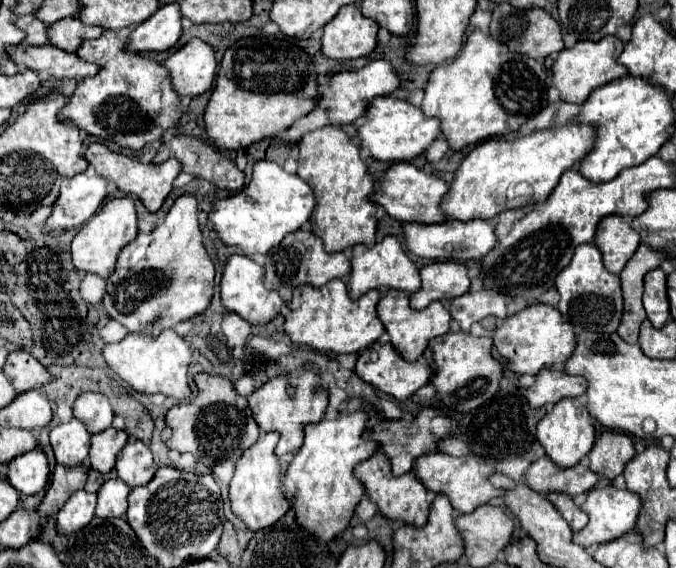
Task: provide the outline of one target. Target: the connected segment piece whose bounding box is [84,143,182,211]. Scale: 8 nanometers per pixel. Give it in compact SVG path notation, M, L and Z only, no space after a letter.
M90 143L84 151L84 157L90 161L90 165L96 167L98 173L106 175L120 191L128 191L142 199L142 203L148 207L148 211L158 211L164 203L164 199L172 191L172 181L182 171L182 163L178 159L168 159L164 163L142 163L130 155L124 155L118 149L110 149L106 143Z

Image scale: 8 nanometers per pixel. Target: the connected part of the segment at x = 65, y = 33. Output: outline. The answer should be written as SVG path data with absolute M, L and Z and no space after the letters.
M68 17L50 25L50 43L56 47L62 47L64 51L76 53L82 41L98 39L102 33L104 33L104 27L100 25L86 25L78 17Z

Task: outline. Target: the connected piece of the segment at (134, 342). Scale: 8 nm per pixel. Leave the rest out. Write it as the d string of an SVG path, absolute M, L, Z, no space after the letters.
M150 329L142 333L130 333L118 343L104 347L104 359L114 373L118 373L132 389L140 393L162 393L174 399L188 399L192 389L188 385L188 365L192 361L192 351L184 337L172 329L162 329L158 337Z

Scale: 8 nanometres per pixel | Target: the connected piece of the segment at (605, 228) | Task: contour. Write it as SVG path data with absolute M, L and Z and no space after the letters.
M622 215L604 217L598 225L594 243L600 247L606 269L620 275L640 245L640 235Z

